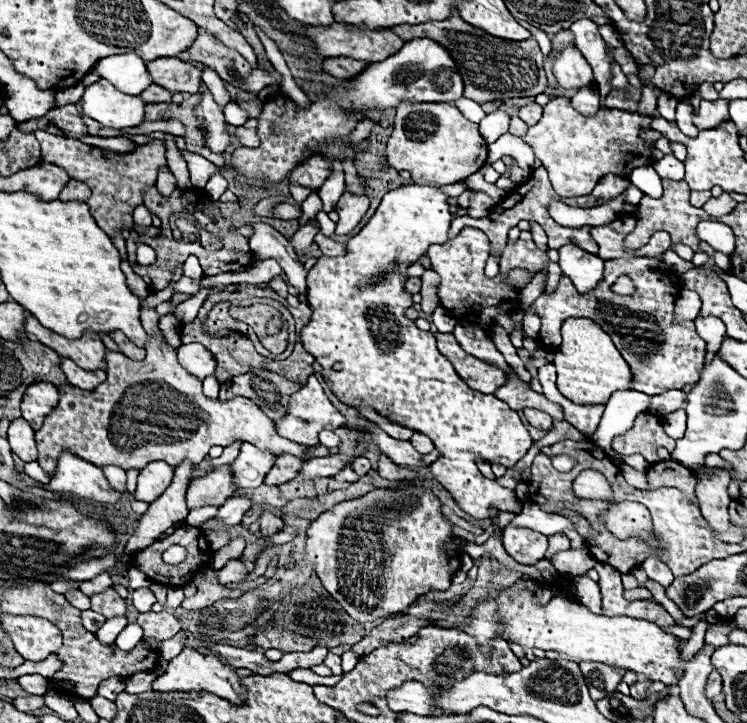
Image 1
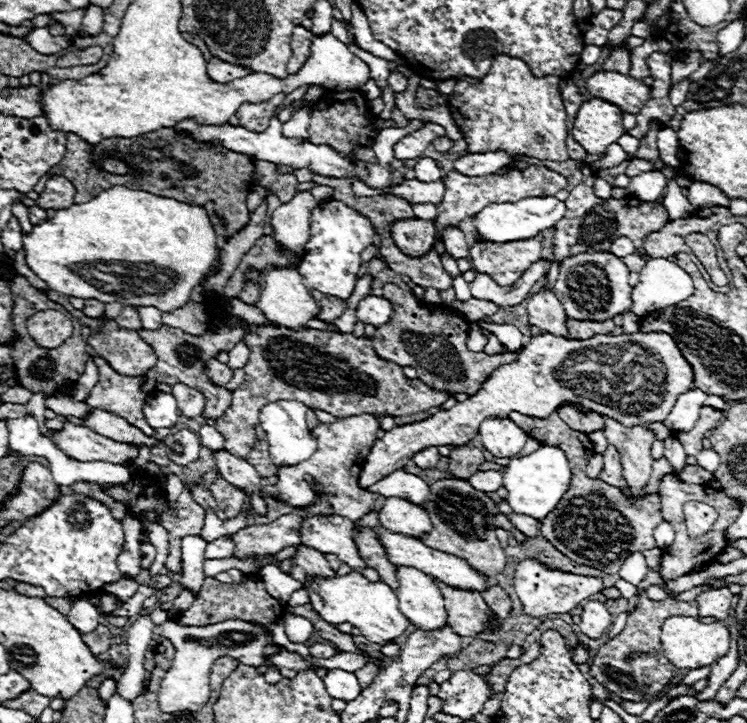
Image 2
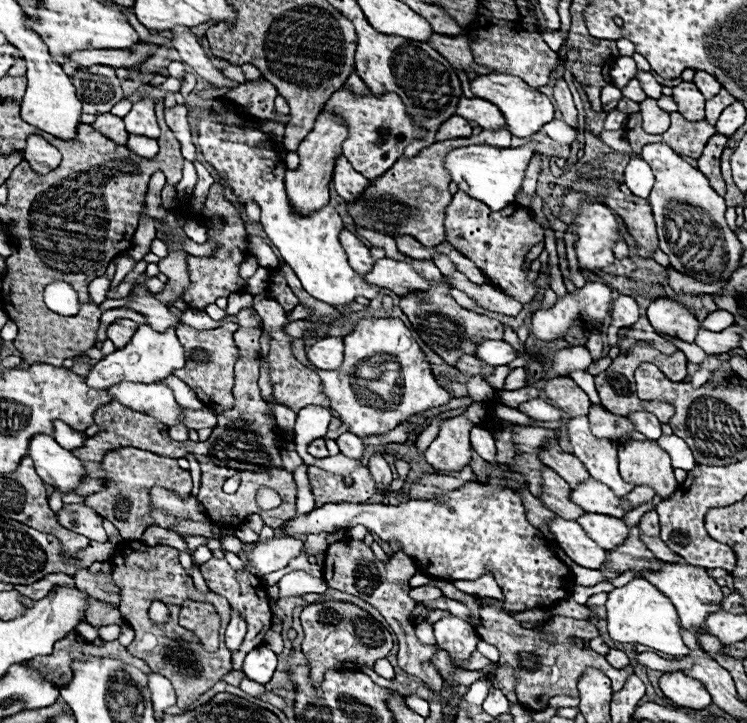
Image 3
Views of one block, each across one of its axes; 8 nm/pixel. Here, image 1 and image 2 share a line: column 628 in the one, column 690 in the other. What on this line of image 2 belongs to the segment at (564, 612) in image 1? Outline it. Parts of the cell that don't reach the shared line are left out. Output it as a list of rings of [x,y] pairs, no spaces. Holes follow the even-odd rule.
[[[672,616],[672,618],[664,620],[660,640],[662,640],[662,646],[664,646],[666,658],[674,666],[684,668],[684,670],[710,666],[718,658],[726,656],[728,650],[730,650],[730,630],[724,624],[720,624],[720,622],[702,624],[702,622],[698,622],[690,616]]]

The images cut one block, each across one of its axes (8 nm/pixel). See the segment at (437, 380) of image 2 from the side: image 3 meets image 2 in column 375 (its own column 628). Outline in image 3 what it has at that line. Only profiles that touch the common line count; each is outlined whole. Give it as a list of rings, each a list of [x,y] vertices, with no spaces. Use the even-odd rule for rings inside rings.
[[[642,308],[642,318],[640,318],[640,322],[636,322],[636,324],[632,326],[632,330],[626,334],[626,338],[622,340],[620,352],[628,350],[628,346],[630,346],[632,342],[652,342],[652,346],[658,346],[658,350],[664,352],[664,354],[672,354],[672,350],[678,350],[674,344],[666,342],[660,334],[656,334],[656,332],[652,330],[652,326],[650,326],[648,320],[646,320],[644,308]]]

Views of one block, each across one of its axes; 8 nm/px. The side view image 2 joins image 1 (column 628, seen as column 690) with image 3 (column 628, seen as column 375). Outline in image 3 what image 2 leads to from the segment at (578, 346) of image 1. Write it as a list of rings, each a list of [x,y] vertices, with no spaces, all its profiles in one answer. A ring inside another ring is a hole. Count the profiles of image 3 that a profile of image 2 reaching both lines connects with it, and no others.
[[[630,440],[618,446],[620,476],[632,486],[650,486],[662,500],[668,500],[678,482],[674,478],[670,456],[656,442]]]

